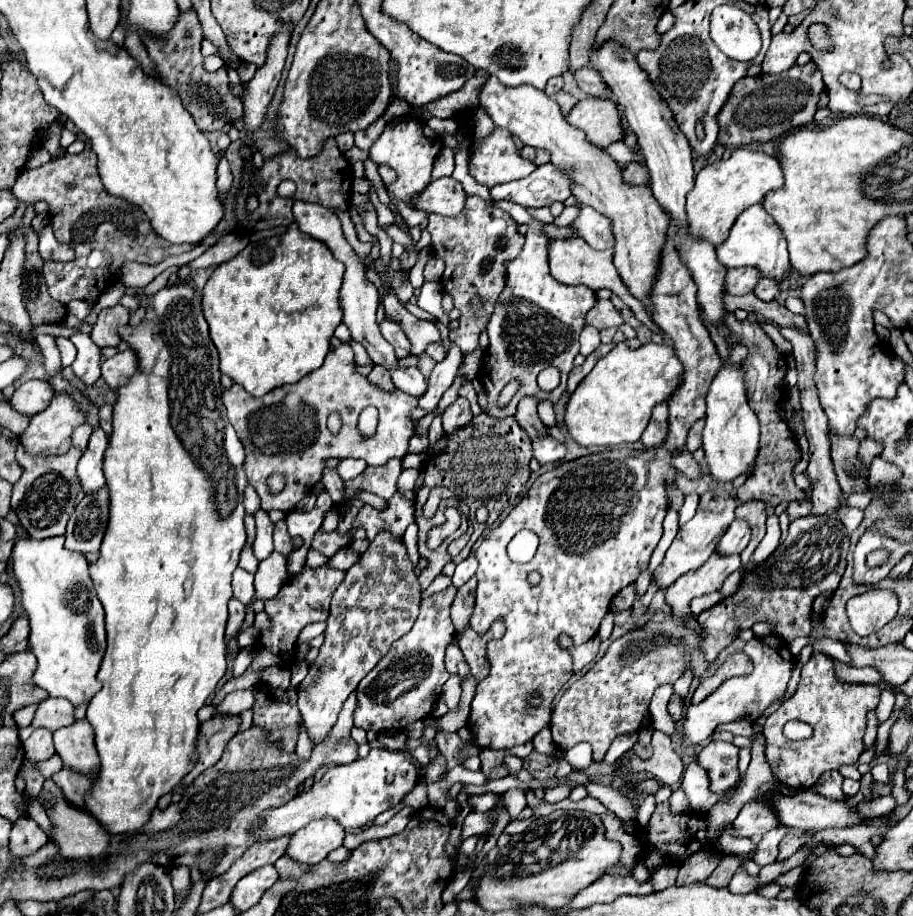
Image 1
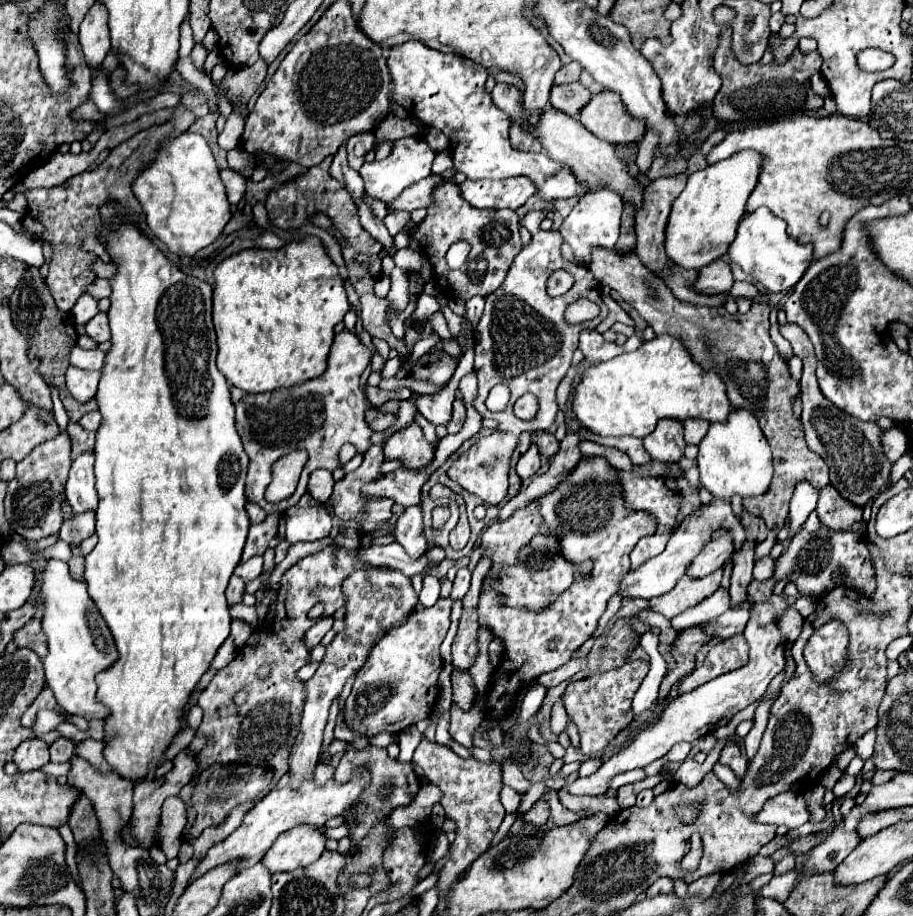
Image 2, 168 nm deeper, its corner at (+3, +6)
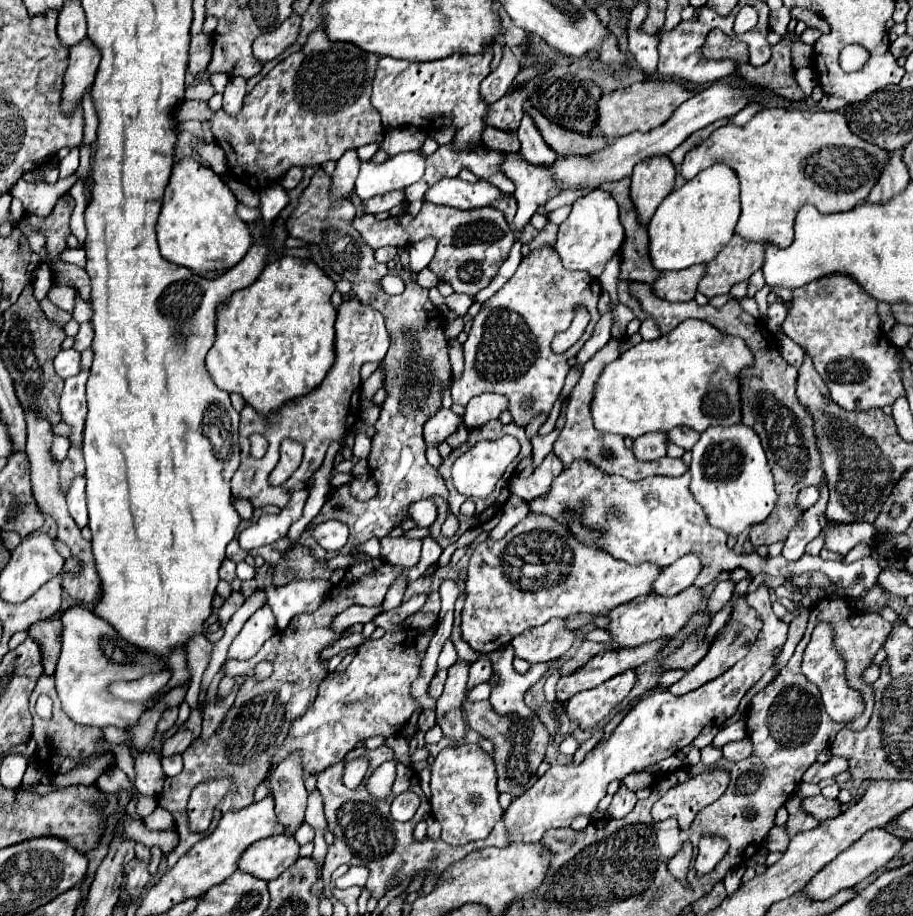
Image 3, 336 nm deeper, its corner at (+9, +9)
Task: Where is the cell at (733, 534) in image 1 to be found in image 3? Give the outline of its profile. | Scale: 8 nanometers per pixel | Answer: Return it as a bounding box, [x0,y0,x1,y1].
[653,555,701,595]

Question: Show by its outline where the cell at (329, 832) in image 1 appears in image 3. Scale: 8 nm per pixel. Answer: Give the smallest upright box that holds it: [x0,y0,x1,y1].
[239,835,299,881]

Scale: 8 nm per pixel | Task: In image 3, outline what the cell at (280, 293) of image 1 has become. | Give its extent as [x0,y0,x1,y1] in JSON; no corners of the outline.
[207,261,335,417]

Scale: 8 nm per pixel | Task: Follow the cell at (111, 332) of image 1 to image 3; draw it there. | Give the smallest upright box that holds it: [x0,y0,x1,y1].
[73,323,93,353]

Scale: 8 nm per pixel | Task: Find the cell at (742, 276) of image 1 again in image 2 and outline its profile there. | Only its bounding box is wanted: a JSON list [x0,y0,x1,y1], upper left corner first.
[697,260,735,294]

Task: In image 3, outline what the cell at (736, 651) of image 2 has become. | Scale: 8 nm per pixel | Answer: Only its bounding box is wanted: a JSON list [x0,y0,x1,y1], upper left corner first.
[669,597,763,697]

